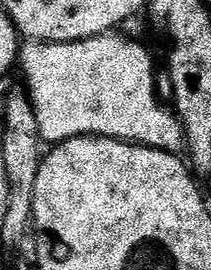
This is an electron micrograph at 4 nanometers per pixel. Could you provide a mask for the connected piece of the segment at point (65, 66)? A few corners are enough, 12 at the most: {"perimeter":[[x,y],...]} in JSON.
{"perimeter":[[123,33],[22,44],[47,145],[184,150],[155,63]]}

